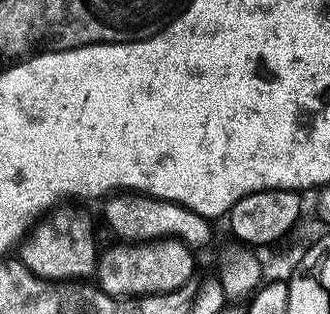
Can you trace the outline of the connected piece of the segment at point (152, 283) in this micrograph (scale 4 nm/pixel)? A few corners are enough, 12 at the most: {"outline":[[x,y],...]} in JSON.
{"outline":[[176,238],[101,251],[96,285],[113,298],[178,290],[195,254]]}

